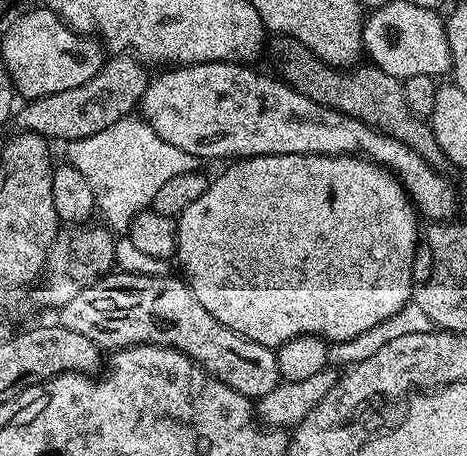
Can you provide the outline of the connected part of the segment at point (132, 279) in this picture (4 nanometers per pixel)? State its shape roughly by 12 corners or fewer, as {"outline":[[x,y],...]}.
{"outline":[[115,271],[58,310],[106,350],[171,347],[254,401],[276,352],[174,274]]}

